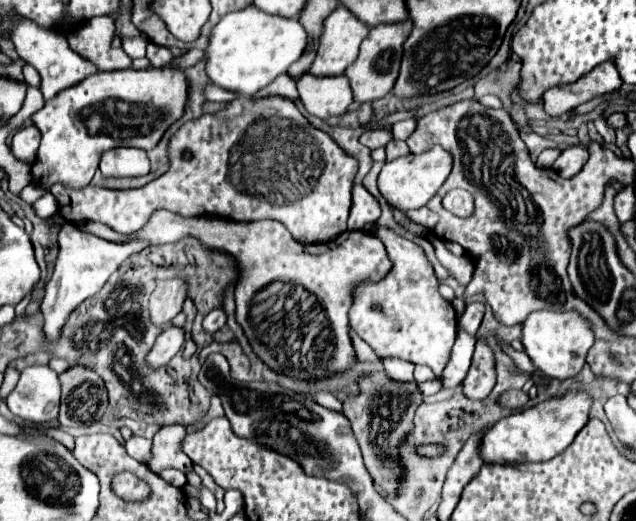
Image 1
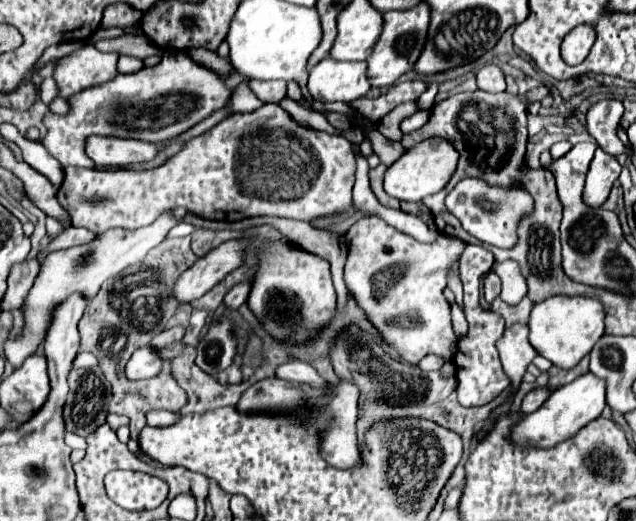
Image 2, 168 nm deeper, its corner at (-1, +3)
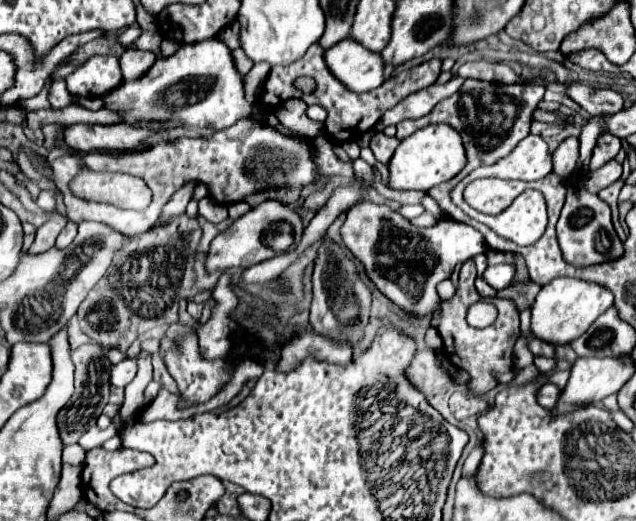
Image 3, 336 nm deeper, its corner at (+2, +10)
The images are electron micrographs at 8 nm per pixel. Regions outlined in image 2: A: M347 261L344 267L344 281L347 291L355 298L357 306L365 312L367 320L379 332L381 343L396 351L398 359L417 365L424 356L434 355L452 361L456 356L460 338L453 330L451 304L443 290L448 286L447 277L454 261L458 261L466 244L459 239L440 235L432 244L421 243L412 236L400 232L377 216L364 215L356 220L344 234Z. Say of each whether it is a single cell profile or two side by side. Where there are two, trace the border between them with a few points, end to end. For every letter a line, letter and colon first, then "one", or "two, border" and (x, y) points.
A: one

